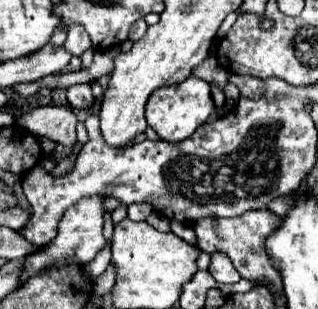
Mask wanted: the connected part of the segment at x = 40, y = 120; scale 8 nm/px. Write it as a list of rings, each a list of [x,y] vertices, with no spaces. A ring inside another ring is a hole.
[[[39,106],[23,114],[17,124],[37,138],[47,138],[63,146],[73,146],[77,142],[77,118],[73,110],[65,106]]]

